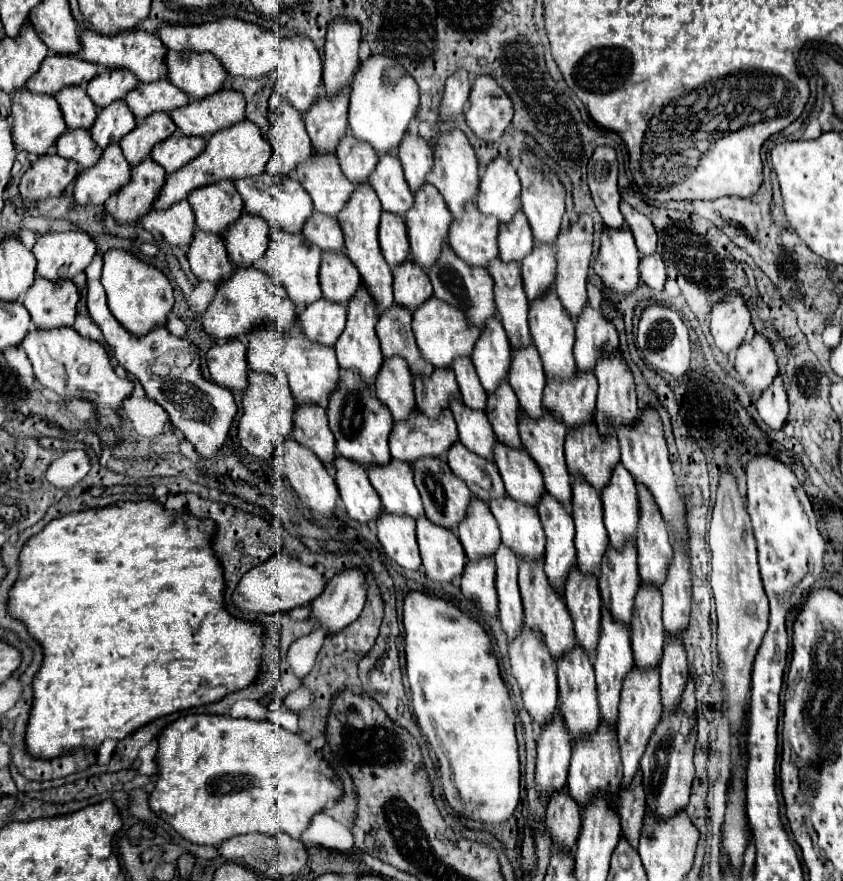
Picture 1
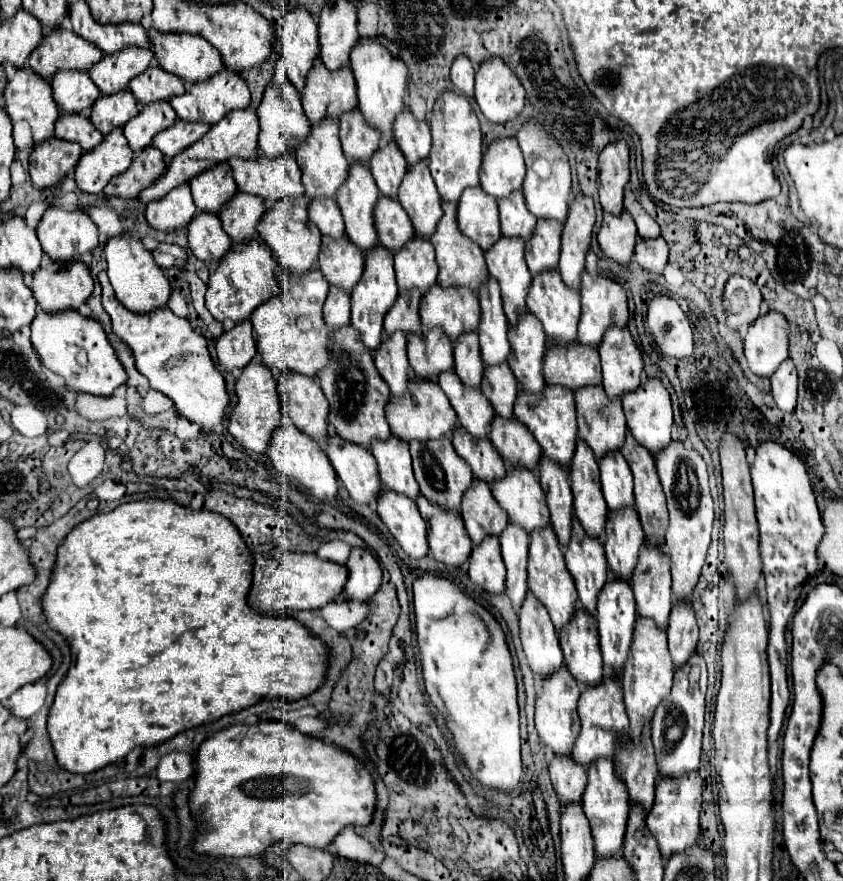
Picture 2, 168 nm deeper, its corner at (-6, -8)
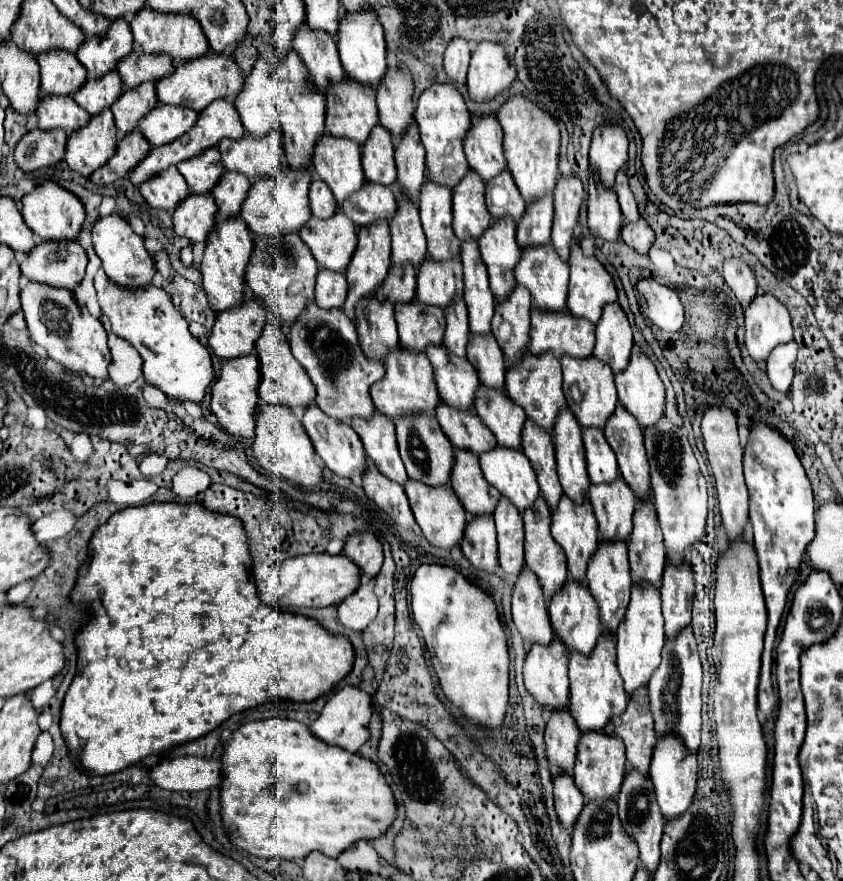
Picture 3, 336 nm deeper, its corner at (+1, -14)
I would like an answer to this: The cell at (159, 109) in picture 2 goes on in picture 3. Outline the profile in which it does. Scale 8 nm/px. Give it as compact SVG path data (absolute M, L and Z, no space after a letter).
M145 82L143 86L135 86L135 90L125 90L117 102L111 106L111 112L115 116L117 134L125 136L133 130L137 130L137 122L155 108L157 96L155 96L155 84Z

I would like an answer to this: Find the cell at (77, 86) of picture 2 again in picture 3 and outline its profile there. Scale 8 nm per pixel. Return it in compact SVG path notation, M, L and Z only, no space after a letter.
M53 50L51 54L39 54L41 66L41 92L43 94L61 94L69 96L83 86L87 80L87 70L67 50Z

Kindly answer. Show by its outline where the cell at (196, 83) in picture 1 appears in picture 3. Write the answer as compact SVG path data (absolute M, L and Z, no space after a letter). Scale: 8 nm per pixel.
M145 6L135 14L131 32L135 44L139 44L143 52L165 52L173 60L191 60L209 50L207 38L203 38L203 30L199 30L199 22L195 22L195 18L187 18L187 14L155 14L155 10Z

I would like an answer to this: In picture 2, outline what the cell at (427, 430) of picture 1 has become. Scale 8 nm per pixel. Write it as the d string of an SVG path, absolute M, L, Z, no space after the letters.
M410 380L408 392L402 398L390 400L390 404L386 406L386 418L392 434L404 442L410 440L426 442L448 438L458 426L458 416L454 408L450 408L450 402L446 400L446 394L440 390L440 386L436 382L420 382L420 380Z

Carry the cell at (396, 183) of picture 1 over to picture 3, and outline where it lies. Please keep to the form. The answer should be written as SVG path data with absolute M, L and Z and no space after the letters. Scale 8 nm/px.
M375 126L371 130L371 138L367 138L367 146L361 146L361 162L365 178L377 184L393 184L397 178L397 168L393 160L393 138L383 130L383 126Z

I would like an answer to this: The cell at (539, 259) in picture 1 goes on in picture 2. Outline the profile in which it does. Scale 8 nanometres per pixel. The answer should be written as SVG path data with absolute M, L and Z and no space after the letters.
M538 220L532 240L526 244L526 262L532 276L554 270L560 258L562 226L554 220Z

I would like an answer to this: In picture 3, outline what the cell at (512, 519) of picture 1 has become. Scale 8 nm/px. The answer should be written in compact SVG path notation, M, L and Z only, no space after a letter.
M497 444L495 450L483 454L479 462L487 482L507 496L521 512L533 506L539 496L539 484L523 450L507 450L507 446Z

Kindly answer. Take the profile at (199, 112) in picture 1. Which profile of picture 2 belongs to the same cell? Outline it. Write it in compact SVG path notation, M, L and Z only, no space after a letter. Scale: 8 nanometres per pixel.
M226 68L218 76L206 80L206 82L198 82L198 84L188 86L186 94L172 98L170 104L176 110L178 118L182 118L182 120L198 120L198 122L214 126L228 112L232 112L232 110L246 110L250 106L250 92L248 92L246 82L236 72L230 72Z

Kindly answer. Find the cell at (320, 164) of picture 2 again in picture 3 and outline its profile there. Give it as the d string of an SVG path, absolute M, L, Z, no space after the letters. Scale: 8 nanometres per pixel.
M291 50L283 61L279 61L273 70L279 78L279 126L285 132L285 154L287 162L295 168L299 166L311 166L311 152L315 144L325 134L325 96L315 94L315 90L307 90L307 70L303 70L303 62L299 62L299 54Z

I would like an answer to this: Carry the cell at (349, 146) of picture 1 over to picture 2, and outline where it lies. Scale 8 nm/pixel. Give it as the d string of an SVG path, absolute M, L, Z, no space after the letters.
M358 110L340 118L340 140L344 154L352 164L368 164L380 148L380 134L362 120Z

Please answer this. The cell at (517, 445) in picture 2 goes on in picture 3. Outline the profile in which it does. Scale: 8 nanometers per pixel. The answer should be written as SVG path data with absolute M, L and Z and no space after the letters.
M479 386L479 394L475 394L475 412L491 428L497 444L521 448L521 430L527 414L507 398L505 390L495 394L495 390L483 390L483 386Z

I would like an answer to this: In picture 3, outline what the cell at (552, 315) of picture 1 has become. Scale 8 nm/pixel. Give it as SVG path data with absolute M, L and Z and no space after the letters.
M551 244L535 246L535 250L521 250L521 258L515 266L515 278L527 286L533 296L533 306L541 310L561 312L567 306L567 284L569 284L569 262L561 262L559 254Z

